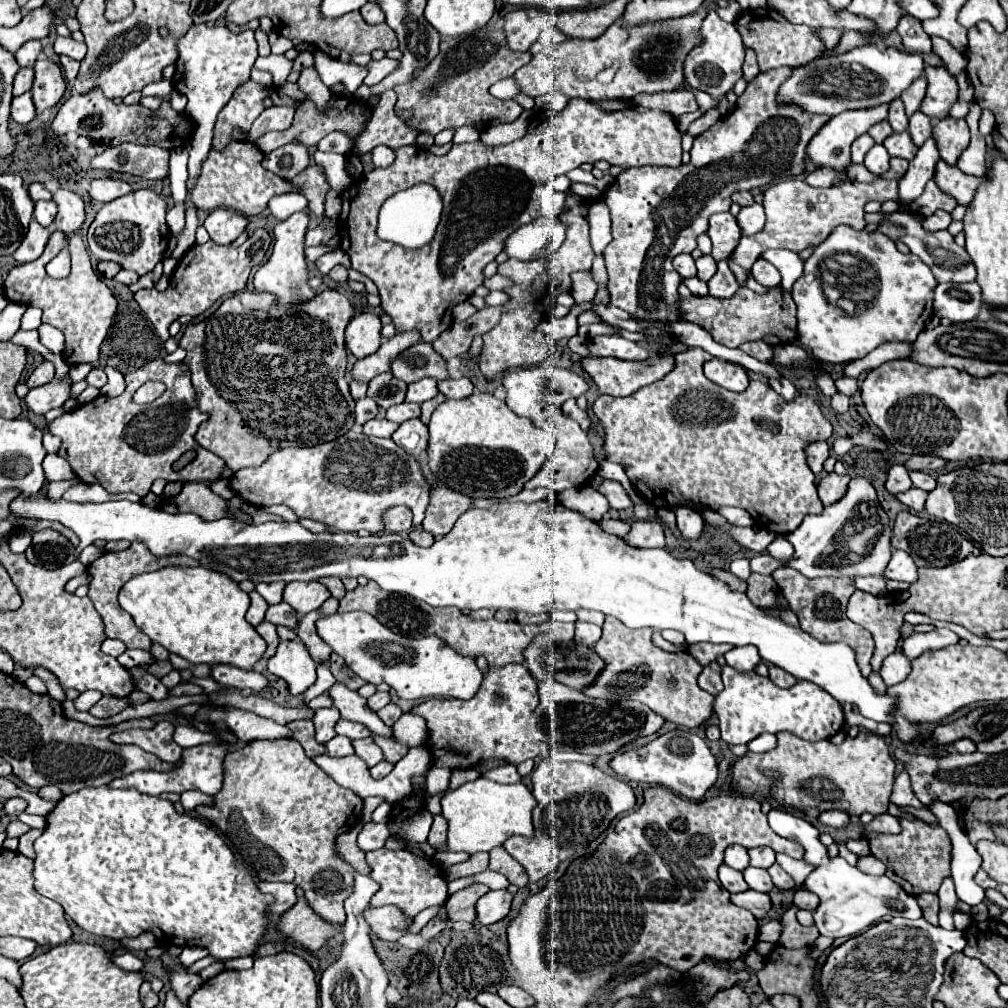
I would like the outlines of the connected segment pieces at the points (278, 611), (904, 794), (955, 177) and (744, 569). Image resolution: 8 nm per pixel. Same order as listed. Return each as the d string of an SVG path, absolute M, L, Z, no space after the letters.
M281 601L277 605L269 605L269 609L265 613L265 621L273 623L273 625L285 625L285 627L293 629L297 625L297 617L295 615L297 613L285 601Z
M901 771L895 779L895 785L893 785L893 791L891 791L891 797L889 797L891 803L895 805L907 805L907 807L917 807L917 809L927 809L915 795L913 795L913 789L911 789L911 779L909 779L909 773L907 771Z
M943 159L937 161L935 167L935 183L939 185L941 191L957 197L959 205L969 205L979 189L981 183L985 183L985 177L973 177L973 175L965 175L961 173L955 165L945 163Z
M742 558L733 560L730 563L730 572L739 577L739 579L747 580L751 574L749 559Z

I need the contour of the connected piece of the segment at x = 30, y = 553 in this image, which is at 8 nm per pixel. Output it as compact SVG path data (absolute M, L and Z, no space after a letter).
M53 529L33 533L33 541L25 551L27 561L45 569L59 569L75 559L75 547L65 535Z

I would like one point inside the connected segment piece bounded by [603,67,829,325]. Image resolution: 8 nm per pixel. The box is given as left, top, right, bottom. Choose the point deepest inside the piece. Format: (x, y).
(656, 212)

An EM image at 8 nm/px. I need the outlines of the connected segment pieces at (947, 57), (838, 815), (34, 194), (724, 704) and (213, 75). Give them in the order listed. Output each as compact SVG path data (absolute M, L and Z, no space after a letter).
M932 36L931 41L933 52L944 61L947 71L951 75L957 76L965 71L967 57L963 55L963 52L955 49L950 43L948 45L948 42L941 37Z
M825 811L819 815L819 823L833 829L845 829L849 825L849 815L841 811Z
M31 183L29 185L29 197L33 199L33 201L39 201L39 199L51 199L51 193L41 185L41 183Z
M723 667L723 685L725 689L715 695L713 711L719 717L721 741L725 743L749 743L761 733L779 733L789 731L805 741L829 739L841 731L845 723L843 709L839 701L829 697L823 689L809 681L797 681L791 689L777 689L769 677L753 673L737 673L735 669Z
M193 25L187 31L187 35L181 37L181 41L177 43L177 49L179 49L179 59L175 63L177 71L173 77L173 87L179 93L187 95L189 103L185 107L185 113L189 113L189 117L197 123L197 129L191 141L185 145L189 151L187 187L191 189L197 173L201 171L201 161L205 161L205 153L209 153L211 149L217 113L227 105L235 89L249 81L253 63L257 59L257 43L251 29L235 35L225 25L215 25L215 27Z

